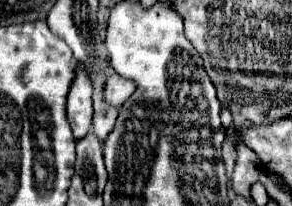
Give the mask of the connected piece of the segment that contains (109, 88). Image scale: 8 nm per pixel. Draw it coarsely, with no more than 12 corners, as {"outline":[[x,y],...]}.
{"outline":[[113,73],[103,97],[121,107],[133,95],[135,83]]}

